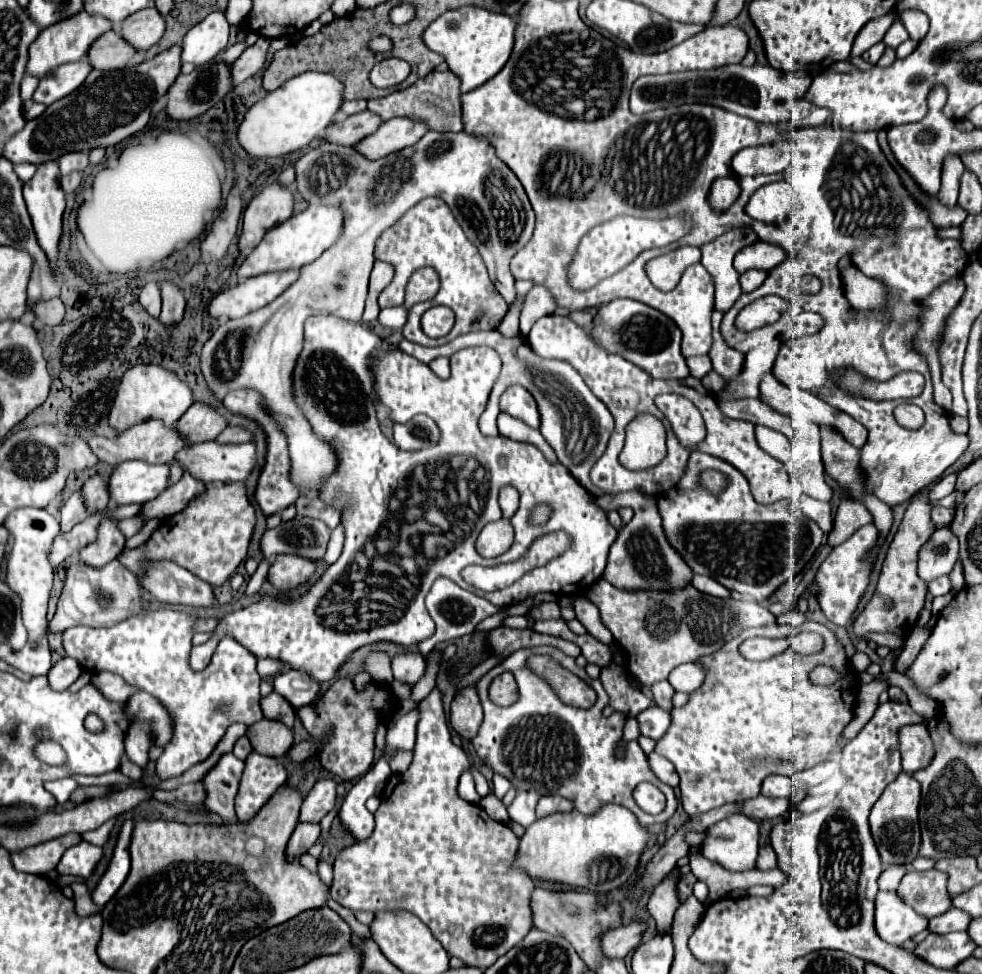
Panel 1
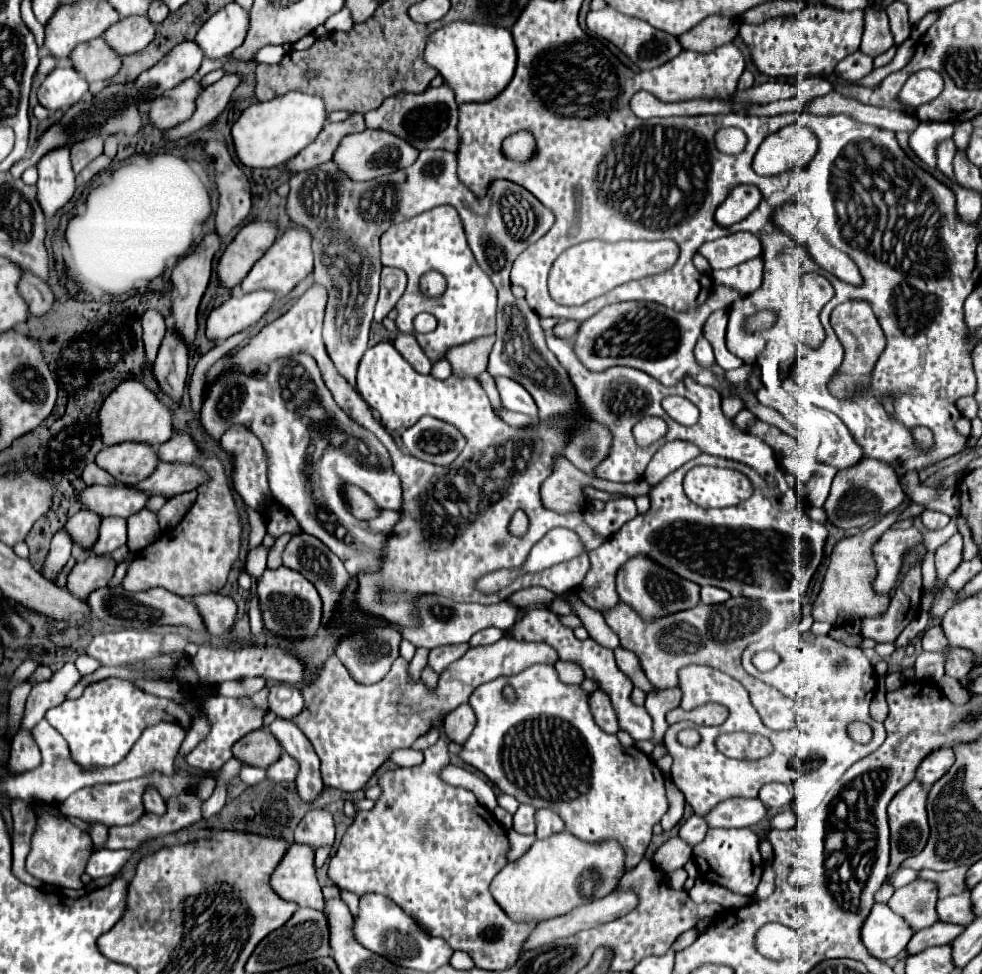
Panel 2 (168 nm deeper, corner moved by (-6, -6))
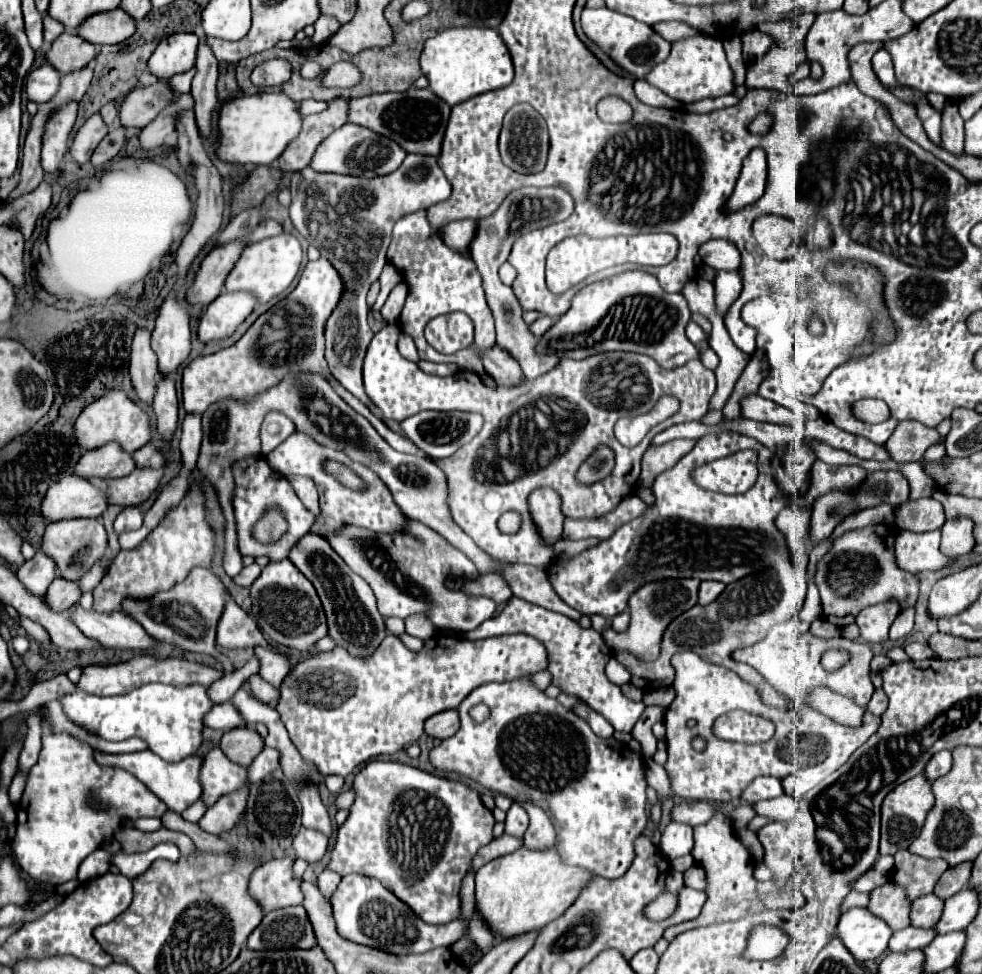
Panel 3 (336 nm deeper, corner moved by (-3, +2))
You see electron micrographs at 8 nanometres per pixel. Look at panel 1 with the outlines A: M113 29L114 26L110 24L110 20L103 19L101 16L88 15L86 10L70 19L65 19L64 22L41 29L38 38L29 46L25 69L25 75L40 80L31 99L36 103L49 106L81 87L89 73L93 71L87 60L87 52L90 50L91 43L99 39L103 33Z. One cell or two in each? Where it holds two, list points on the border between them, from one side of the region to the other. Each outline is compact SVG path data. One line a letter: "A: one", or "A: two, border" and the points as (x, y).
A: two, border (86, 59), (81, 58), (62, 63), (50, 70), (41, 80)

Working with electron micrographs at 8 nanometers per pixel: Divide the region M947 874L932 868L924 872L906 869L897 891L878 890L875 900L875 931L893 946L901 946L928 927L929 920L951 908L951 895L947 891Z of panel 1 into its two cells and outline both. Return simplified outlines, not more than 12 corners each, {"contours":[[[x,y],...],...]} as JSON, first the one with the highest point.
{"contours":[[[906,869],[897,889],[928,920],[951,908],[947,874]],[[878,890],[875,931],[901,946],[928,927],[897,891]]]}

